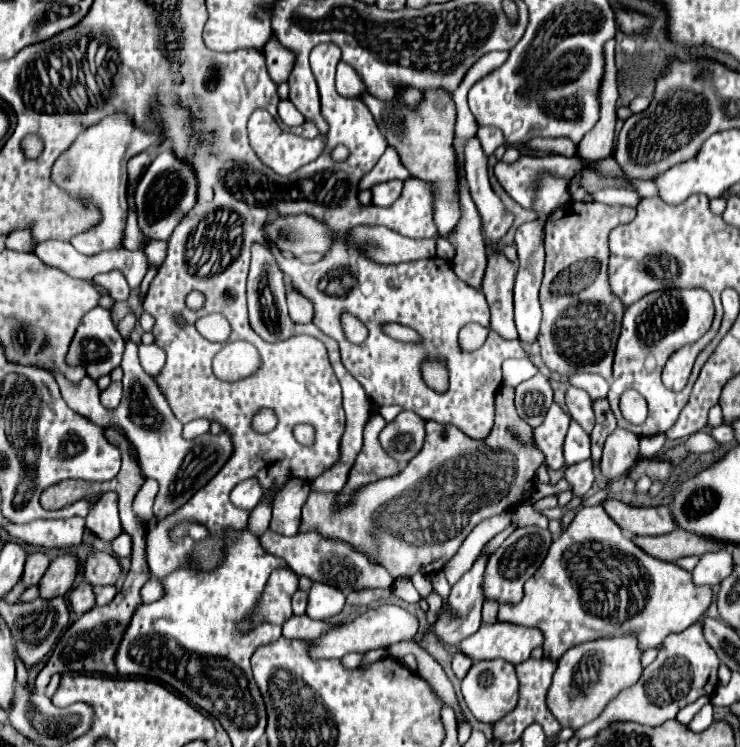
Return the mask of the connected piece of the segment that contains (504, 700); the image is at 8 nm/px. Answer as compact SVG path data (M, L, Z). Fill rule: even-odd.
M490 659L490 661L474 663L468 675L462 679L462 695L468 709L478 721L494 725L504 715L508 715L518 701L518 679L516 679L514 665L504 659L494 659L494 661Z

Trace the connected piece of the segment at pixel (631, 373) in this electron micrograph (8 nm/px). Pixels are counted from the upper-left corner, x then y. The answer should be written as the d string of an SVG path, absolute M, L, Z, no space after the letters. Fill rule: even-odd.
M664 289L654 291L632 303L622 319L622 333L616 345L614 355L614 379L608 391L608 403L612 413L616 415L618 427L636 433L638 437L666 433L678 419L682 407L688 401L696 375L690 377L688 385L680 393L664 393L664 385L660 381L660 373L668 357L680 347L698 341L712 325L714 305L712 297L704 289ZM628 389L638 391L648 401L648 419L642 425L628 425L618 409L620 395Z

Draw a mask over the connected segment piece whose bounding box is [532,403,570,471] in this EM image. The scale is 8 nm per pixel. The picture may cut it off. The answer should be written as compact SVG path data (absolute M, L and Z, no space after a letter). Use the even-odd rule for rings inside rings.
M552 403L552 407L546 413L544 423L540 427L536 427L532 433L532 441L536 443L536 447L540 447L540 451L544 451L548 469L558 471L564 465L562 443L564 443L568 425L570 425L570 415L566 411L562 411L562 407L558 403Z

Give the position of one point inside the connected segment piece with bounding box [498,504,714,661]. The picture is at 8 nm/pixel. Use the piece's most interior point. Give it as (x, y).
(594, 577)

